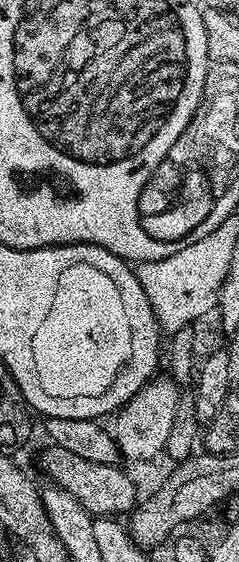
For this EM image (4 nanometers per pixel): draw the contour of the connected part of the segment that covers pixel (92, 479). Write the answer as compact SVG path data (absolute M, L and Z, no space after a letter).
M50 444L49 449L41 453L41 469L50 477L54 486L61 488L68 495L74 497L79 504L94 518L113 517L128 514L139 500L137 489L133 481L121 470L120 464L91 463L91 459L83 459L67 451L67 447Z

